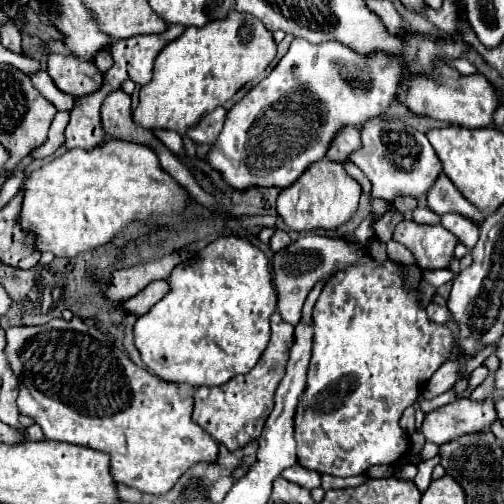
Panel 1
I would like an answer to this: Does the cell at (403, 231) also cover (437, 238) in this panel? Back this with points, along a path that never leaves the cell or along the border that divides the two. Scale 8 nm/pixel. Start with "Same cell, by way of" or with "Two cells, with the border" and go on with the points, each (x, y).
Same cell, by way of (420, 230)

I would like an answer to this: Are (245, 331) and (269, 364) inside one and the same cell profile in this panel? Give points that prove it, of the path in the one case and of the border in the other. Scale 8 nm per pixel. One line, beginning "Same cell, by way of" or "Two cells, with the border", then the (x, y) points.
Two cells, with the border (232, 380), (233, 376), (250, 372), (261, 359), (263, 352), (265, 352), (270, 342), (270, 319), (277, 311)

